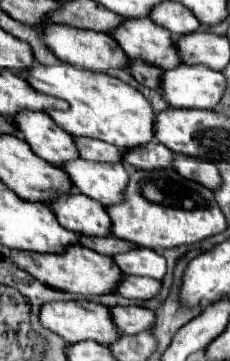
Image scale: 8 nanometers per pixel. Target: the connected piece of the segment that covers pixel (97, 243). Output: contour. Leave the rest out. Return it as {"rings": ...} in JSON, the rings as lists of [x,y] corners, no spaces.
{"rings":[[[79,235],[79,245],[83,247],[89,247],[101,255],[117,255],[117,253],[123,253],[123,251],[129,251],[133,249],[135,245],[131,245],[129,241],[119,241],[117,237],[87,237],[87,235]]]}

